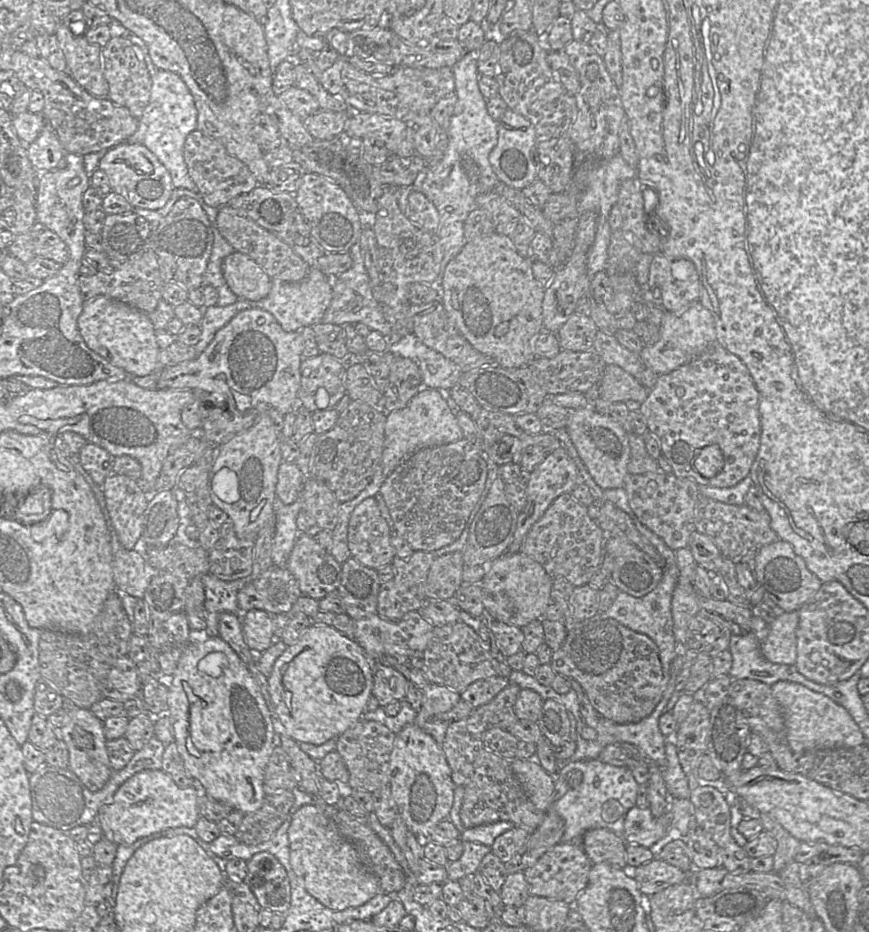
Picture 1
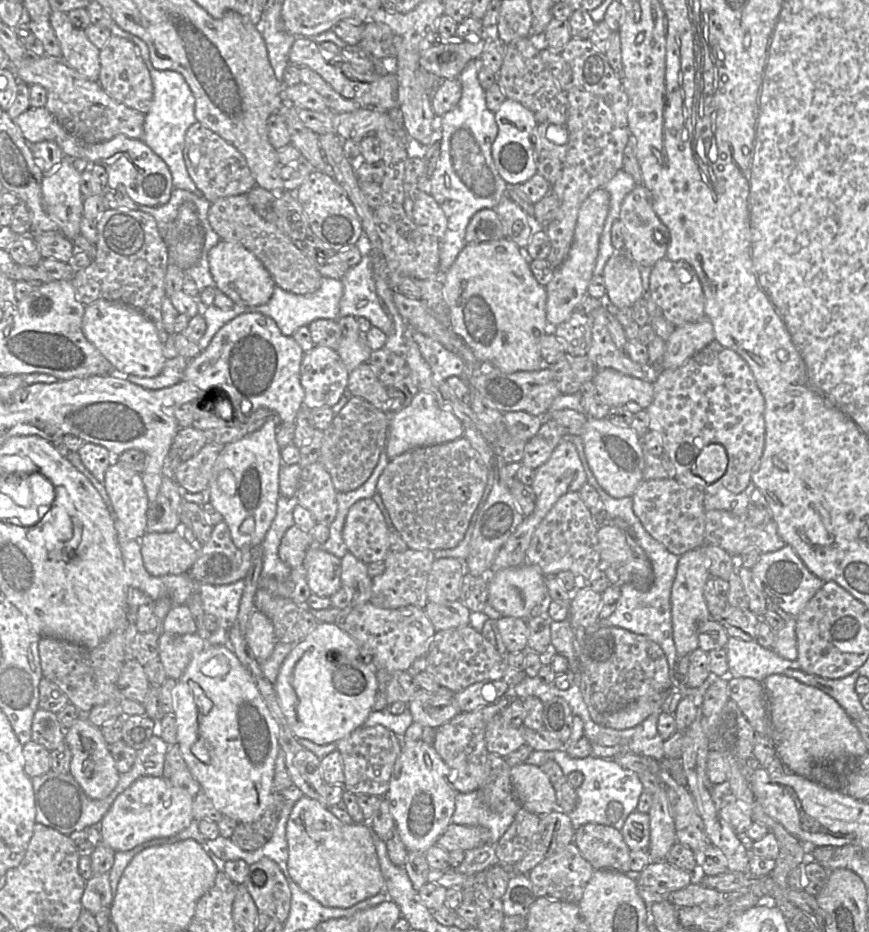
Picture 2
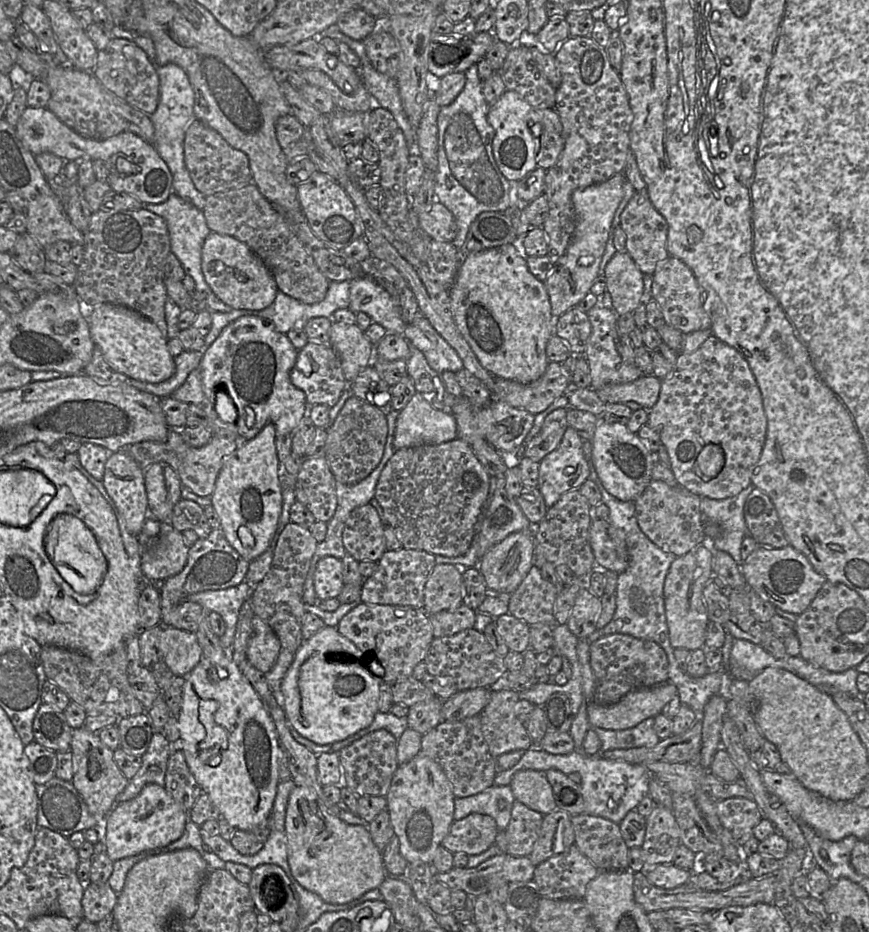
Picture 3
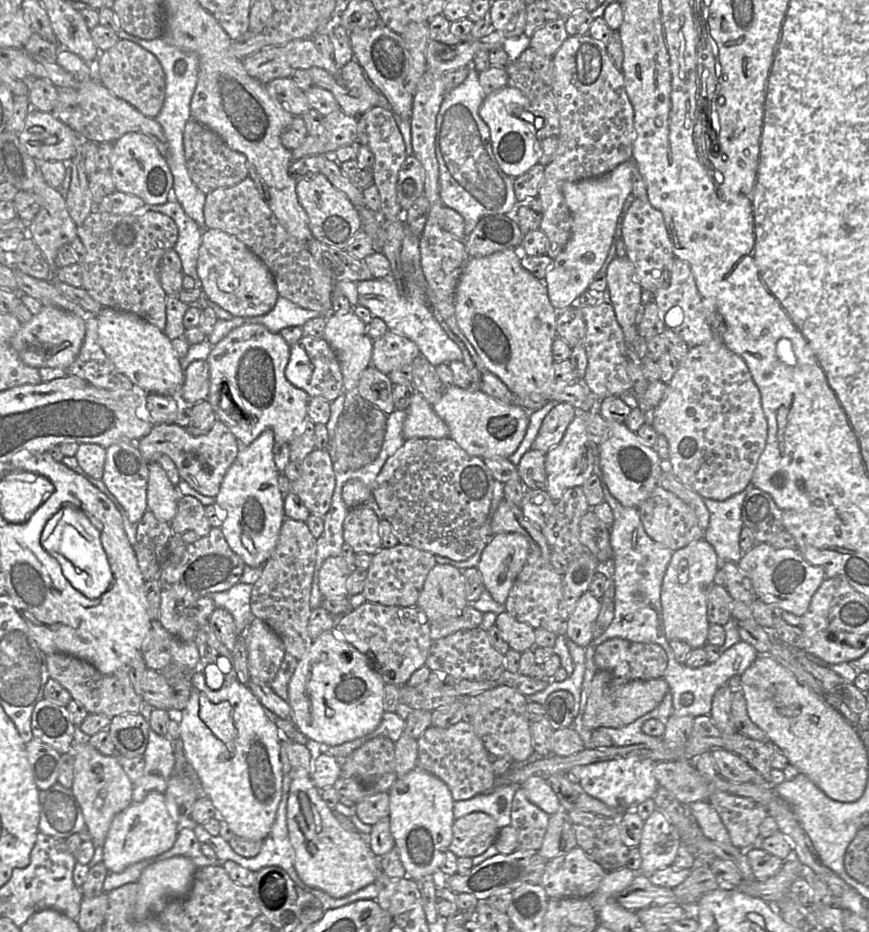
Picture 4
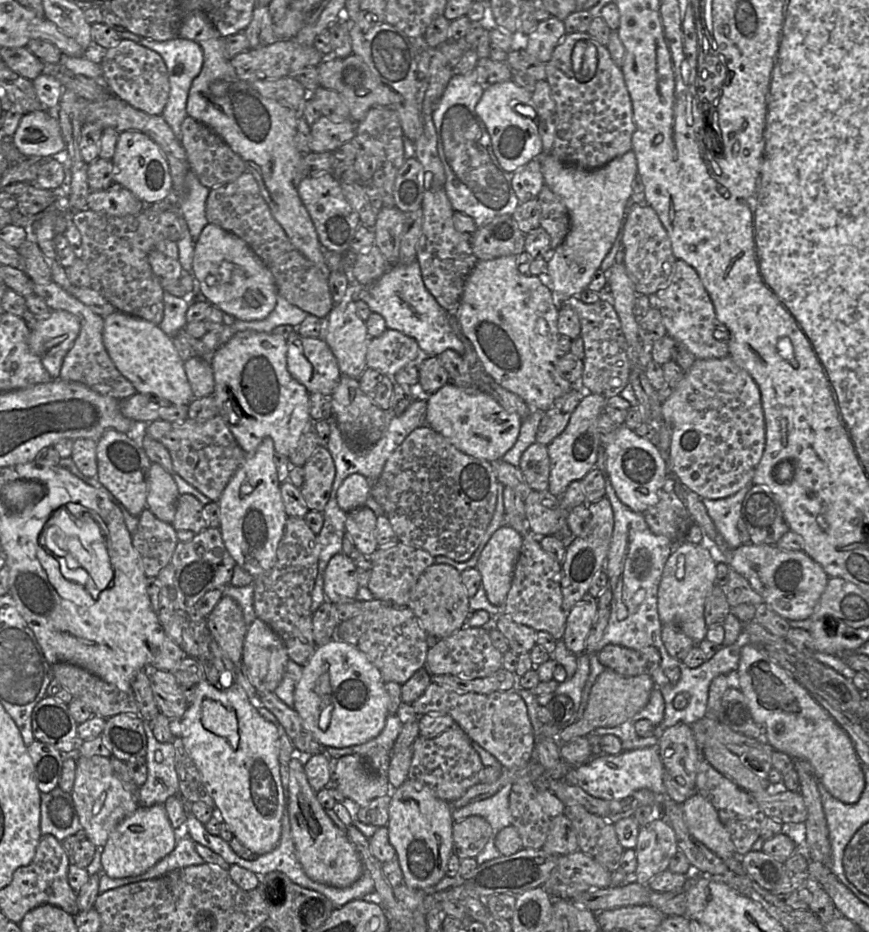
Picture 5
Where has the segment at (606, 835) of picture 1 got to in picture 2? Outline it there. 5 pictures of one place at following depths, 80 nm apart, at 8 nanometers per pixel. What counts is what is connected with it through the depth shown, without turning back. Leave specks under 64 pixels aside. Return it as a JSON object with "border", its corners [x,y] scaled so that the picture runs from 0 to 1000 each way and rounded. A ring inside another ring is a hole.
{"border":[[[675,883],[662,891],[661,905],[685,933],[725,935],[725,911],[715,892],[703,886]]]}

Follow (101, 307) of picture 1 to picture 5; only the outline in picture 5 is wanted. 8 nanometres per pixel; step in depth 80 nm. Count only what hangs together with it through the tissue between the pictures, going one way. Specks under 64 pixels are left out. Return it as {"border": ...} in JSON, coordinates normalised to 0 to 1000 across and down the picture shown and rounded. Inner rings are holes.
{"border":[[[137,334],[120,340],[119,369],[137,399],[155,415],[158,422],[175,423],[201,435],[217,435],[223,427],[198,363],[182,349]]]}

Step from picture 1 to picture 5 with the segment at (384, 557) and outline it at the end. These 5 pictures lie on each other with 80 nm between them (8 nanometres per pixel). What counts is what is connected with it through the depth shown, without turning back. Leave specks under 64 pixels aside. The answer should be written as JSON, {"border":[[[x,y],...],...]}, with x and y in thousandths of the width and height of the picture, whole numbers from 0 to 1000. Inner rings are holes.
{"border":[[[417,543],[399,550],[398,572],[403,575],[409,588],[426,598],[436,587],[433,579],[434,554],[422,543]]]}

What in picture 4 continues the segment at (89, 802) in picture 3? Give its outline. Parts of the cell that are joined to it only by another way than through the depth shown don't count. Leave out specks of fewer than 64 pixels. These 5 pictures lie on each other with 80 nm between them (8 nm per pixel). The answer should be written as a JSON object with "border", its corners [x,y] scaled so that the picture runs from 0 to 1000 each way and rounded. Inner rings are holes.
{"border":[[[90,790],[84,795],[85,836],[82,849],[94,869],[98,885],[108,909],[119,908],[133,873],[153,862],[153,840],[143,828],[135,811],[121,811],[102,798],[101,792]]]}

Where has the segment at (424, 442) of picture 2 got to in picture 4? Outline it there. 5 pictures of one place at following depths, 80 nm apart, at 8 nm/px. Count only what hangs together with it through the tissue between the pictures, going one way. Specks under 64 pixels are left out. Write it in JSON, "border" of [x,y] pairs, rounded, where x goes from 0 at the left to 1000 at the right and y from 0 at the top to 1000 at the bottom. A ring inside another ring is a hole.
{"border":[[[481,421],[467,439],[468,447],[464,455],[465,471],[517,469],[513,454],[499,442],[497,435]]]}

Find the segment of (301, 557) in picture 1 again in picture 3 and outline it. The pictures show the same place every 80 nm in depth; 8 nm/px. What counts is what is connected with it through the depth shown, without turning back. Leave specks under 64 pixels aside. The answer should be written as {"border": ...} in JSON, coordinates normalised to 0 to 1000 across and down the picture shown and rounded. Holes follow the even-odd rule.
{"border":[[[382,597],[369,599],[361,615],[361,633],[369,643],[388,642],[396,630],[394,601]]]}

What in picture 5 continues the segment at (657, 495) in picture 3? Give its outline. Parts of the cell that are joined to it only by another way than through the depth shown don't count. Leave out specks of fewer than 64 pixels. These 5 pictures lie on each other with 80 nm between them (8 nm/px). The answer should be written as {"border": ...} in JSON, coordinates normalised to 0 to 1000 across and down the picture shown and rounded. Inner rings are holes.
{"border":[[[761,527],[757,538],[739,550],[750,572],[765,575],[776,583],[787,580],[796,556],[776,527]]]}

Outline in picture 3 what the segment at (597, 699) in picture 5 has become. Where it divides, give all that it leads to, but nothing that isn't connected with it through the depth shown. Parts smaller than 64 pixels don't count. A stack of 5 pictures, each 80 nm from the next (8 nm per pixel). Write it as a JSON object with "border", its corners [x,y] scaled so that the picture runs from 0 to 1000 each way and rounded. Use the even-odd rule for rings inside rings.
{"border":[[[769,730],[751,737],[726,741],[703,756],[679,752],[675,758],[678,777],[701,783],[728,781],[745,770],[759,766],[779,742],[779,737]]]}

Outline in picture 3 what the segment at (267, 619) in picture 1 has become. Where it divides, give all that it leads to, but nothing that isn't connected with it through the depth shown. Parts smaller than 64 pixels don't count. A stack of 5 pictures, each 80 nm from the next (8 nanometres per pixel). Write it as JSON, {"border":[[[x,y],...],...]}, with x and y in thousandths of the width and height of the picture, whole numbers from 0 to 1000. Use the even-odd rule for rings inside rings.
{"border":[[[292,660],[284,692],[284,708],[305,723],[318,711],[323,696],[322,687],[314,675],[299,662]]]}

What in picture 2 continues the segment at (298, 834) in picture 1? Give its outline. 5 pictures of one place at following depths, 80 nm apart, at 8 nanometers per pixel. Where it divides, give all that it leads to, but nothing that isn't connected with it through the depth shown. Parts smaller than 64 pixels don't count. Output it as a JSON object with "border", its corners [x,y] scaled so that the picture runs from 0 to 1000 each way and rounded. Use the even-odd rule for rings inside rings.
{"border":[[[349,853],[333,874],[329,899],[335,942],[372,972],[402,974],[440,954],[442,942],[421,885],[398,884],[365,858]]]}

